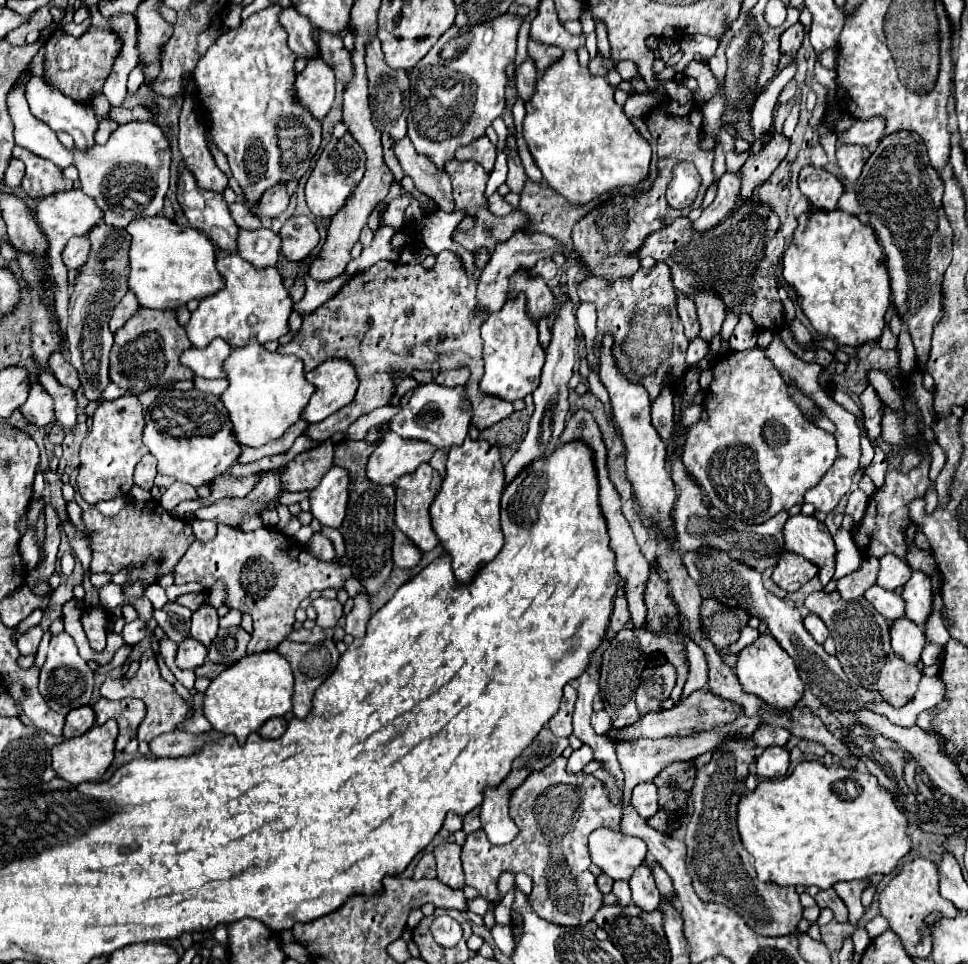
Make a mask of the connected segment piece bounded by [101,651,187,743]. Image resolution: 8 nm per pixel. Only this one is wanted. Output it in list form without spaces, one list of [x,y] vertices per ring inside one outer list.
[[[147,651],[141,657],[141,667],[135,673],[135,677],[131,679],[105,679],[105,683],[101,685],[101,695],[109,700],[121,700],[126,697],[141,699],[147,707],[147,715],[143,719],[143,723],[139,725],[139,733],[137,733],[137,741],[139,743],[149,743],[151,739],[155,739],[161,733],[173,731],[179,723],[183,723],[185,715],[187,715],[187,703],[179,697],[179,693],[175,691],[173,685],[169,685],[161,673],[159,667],[155,663],[155,655],[153,651]]]

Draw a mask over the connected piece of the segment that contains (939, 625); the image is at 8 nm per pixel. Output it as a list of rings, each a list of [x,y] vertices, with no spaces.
[[[935,595],[935,597],[933,597],[933,613],[931,613],[931,617],[929,617],[927,625],[925,625],[927,641],[929,641],[929,643],[937,643],[937,645],[945,645],[945,643],[951,639],[949,631],[947,631],[945,625],[943,625],[941,613],[939,613],[941,605],[943,605],[941,595]]]

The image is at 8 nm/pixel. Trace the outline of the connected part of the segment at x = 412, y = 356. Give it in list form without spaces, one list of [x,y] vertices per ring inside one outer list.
[[[441,251],[433,269],[379,261],[367,271],[353,275],[335,297],[303,317],[301,331],[291,343],[277,349],[281,355],[299,357],[305,363],[305,371],[313,371],[331,357],[345,357],[357,369],[359,389],[355,399],[329,419],[311,423],[305,433],[319,443],[331,439],[337,431],[345,433],[361,415],[389,403],[395,391],[395,371],[411,375],[413,369],[439,373],[453,367],[469,367],[471,377],[465,389],[473,405],[471,423],[487,429],[509,417],[515,411],[509,401],[485,397],[479,389],[483,377],[479,327],[485,317],[485,313],[477,313],[477,281],[469,279],[461,257],[451,251]]]

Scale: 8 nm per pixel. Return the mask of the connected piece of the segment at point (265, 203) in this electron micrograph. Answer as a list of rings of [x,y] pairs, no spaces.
[[[277,183],[273,185],[259,201],[259,207],[251,207],[247,205],[255,215],[261,215],[261,217],[277,217],[281,215],[289,205],[289,193],[287,193],[287,187],[283,183]]]

